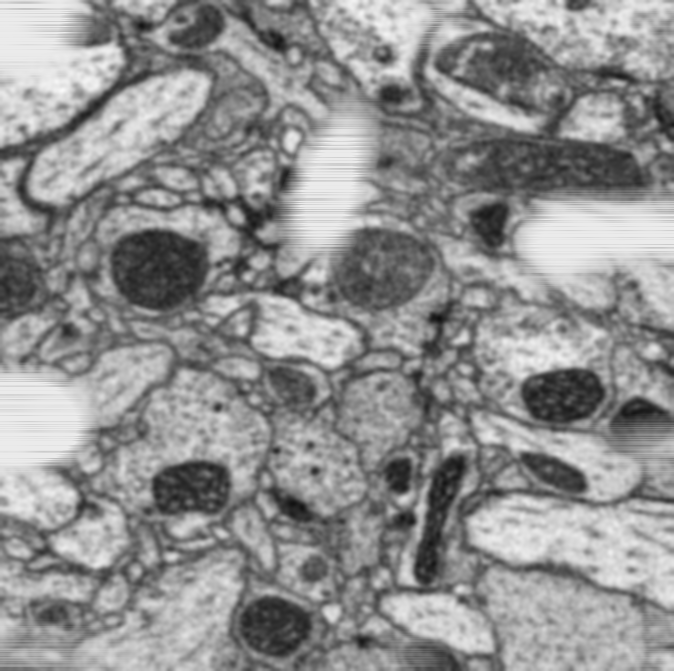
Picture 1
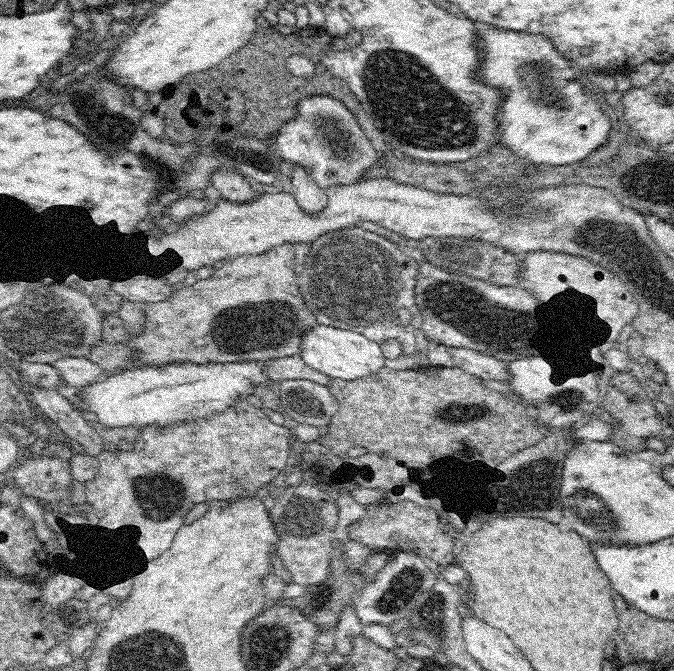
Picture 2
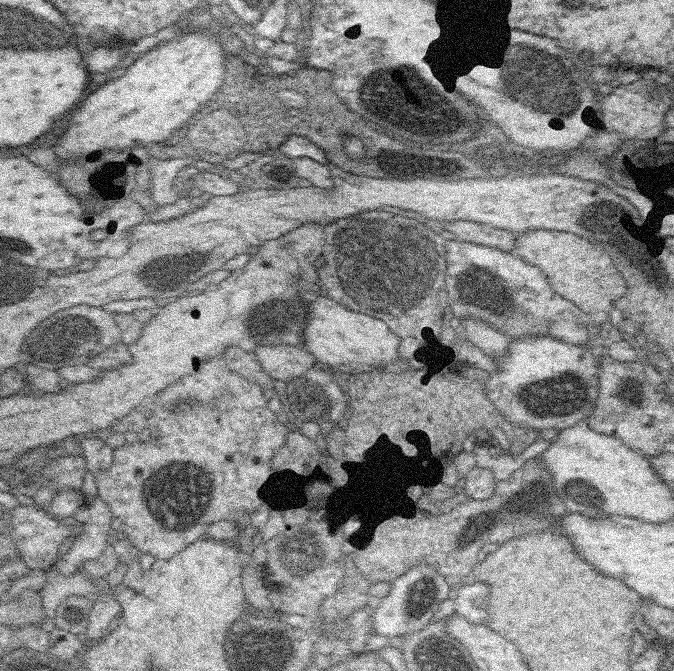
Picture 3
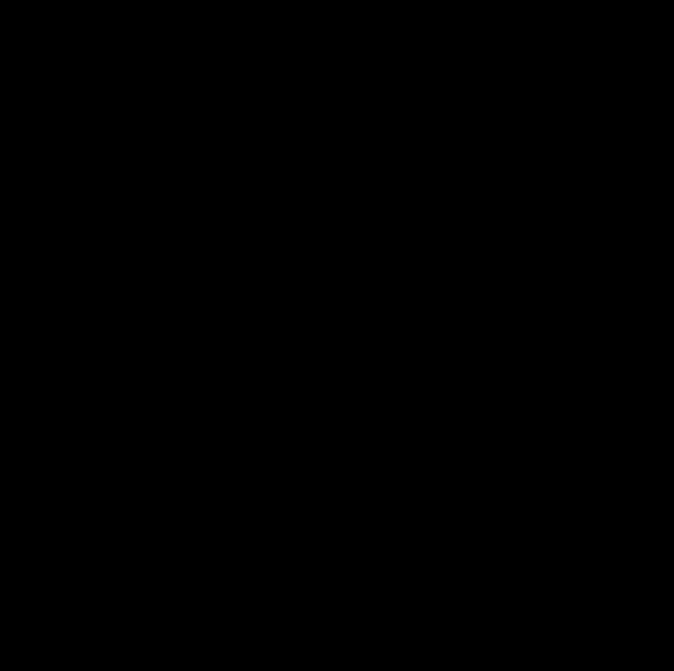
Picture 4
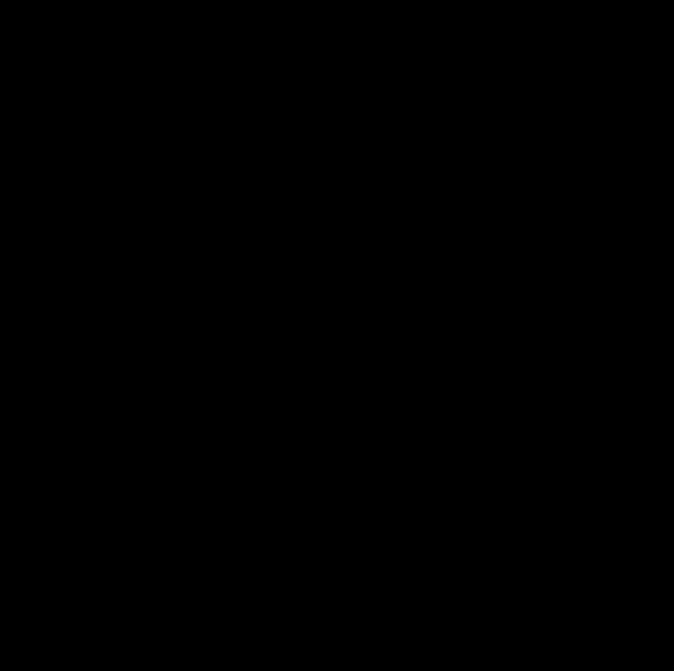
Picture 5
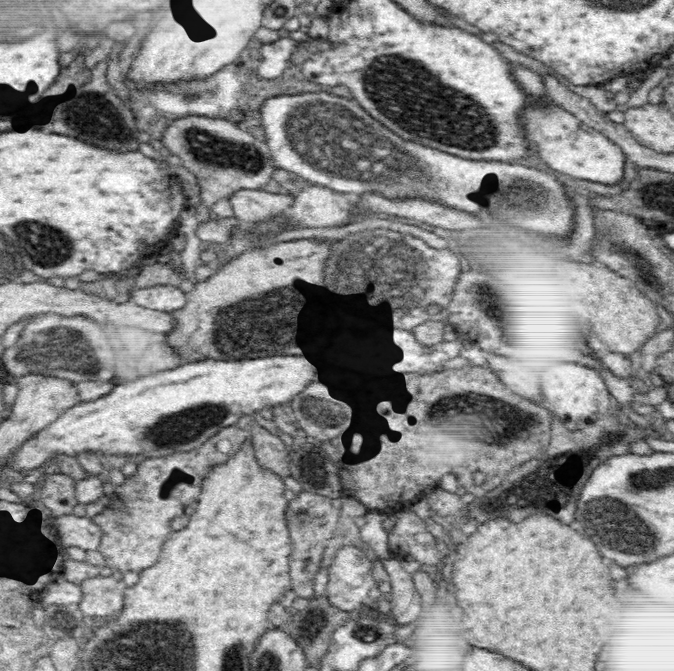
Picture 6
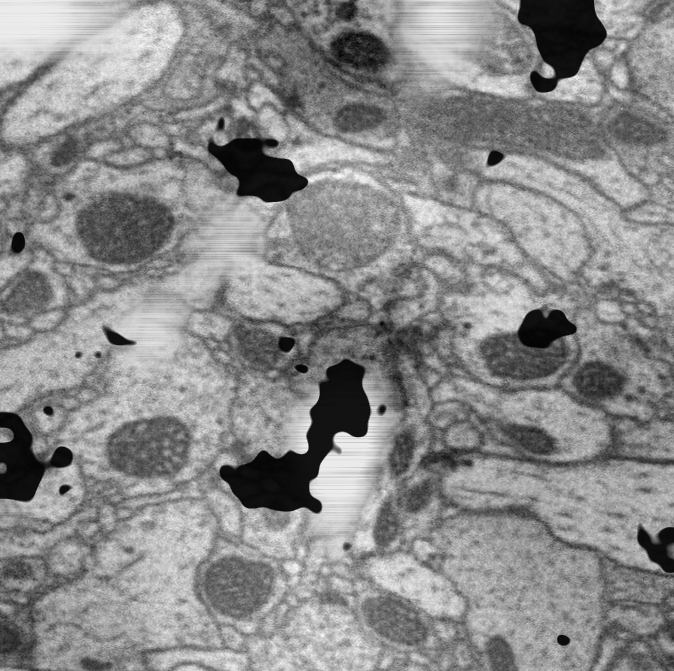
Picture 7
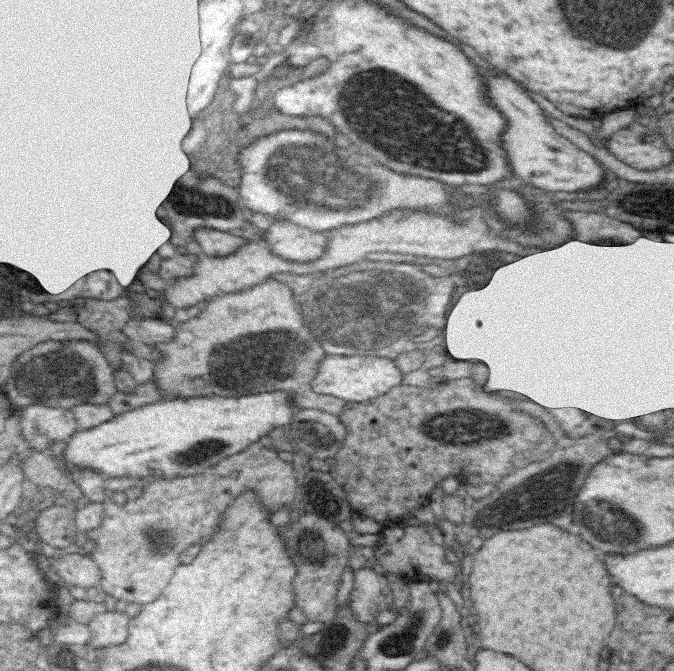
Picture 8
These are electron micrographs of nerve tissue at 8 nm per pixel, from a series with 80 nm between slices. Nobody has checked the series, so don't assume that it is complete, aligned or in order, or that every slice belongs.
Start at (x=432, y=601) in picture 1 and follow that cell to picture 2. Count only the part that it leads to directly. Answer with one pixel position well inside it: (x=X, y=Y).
(x=493, y=650)

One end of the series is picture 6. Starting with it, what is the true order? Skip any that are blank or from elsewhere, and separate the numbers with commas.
6, 8, 2, 3, 7, 1

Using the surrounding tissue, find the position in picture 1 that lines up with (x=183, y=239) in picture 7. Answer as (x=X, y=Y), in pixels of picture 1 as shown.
(x=219, y=284)

